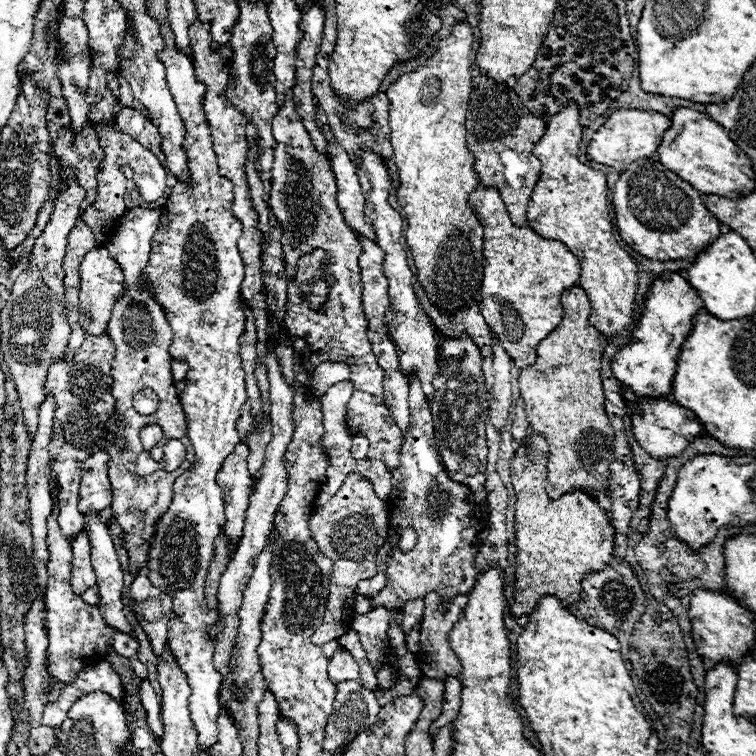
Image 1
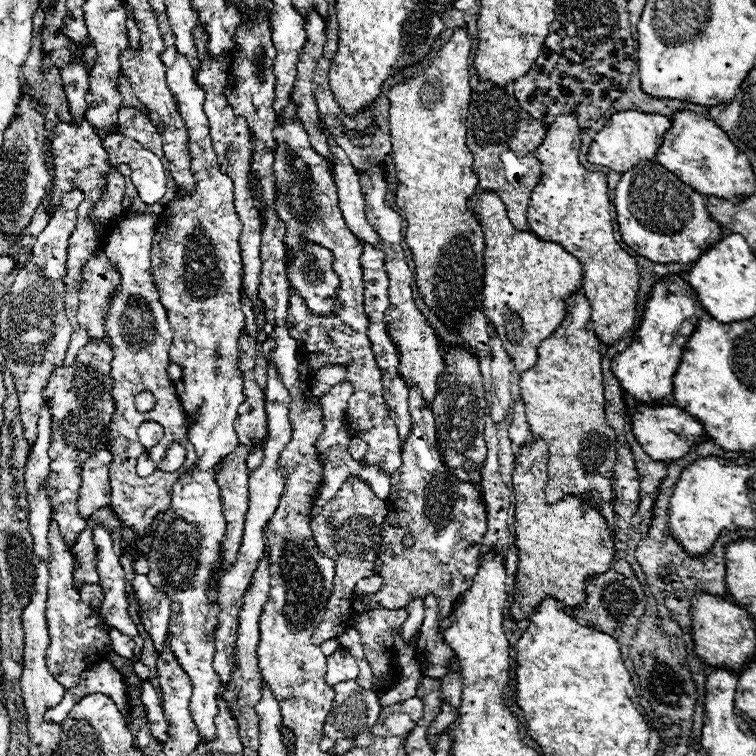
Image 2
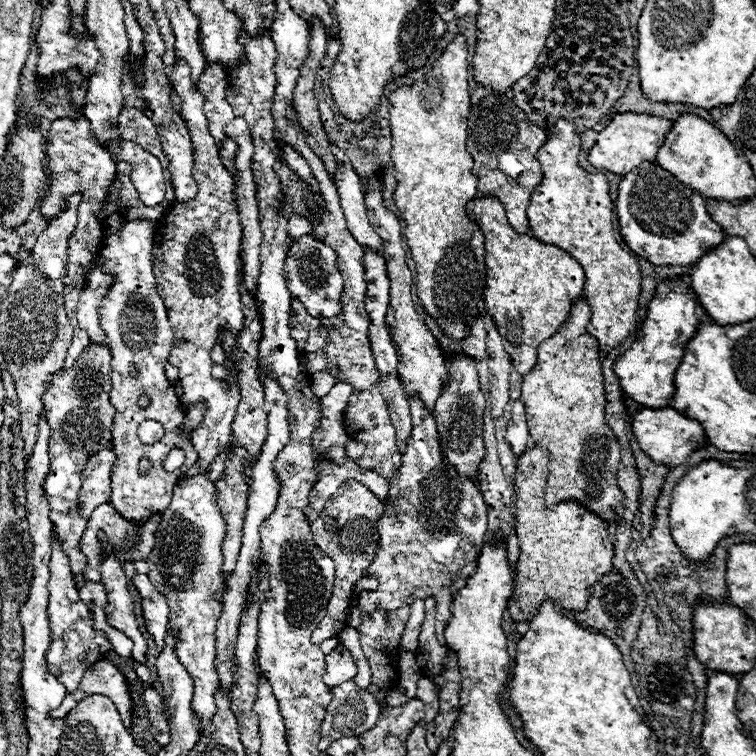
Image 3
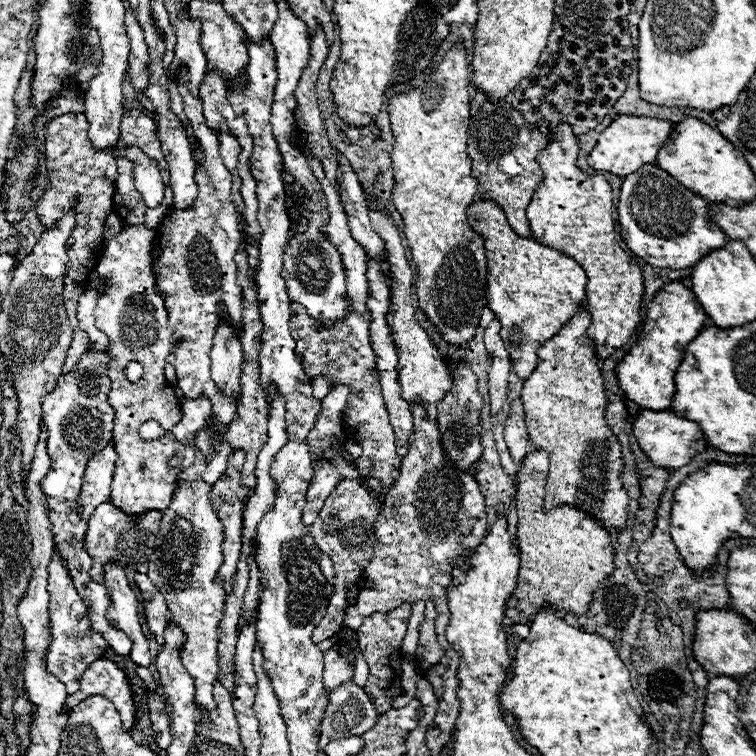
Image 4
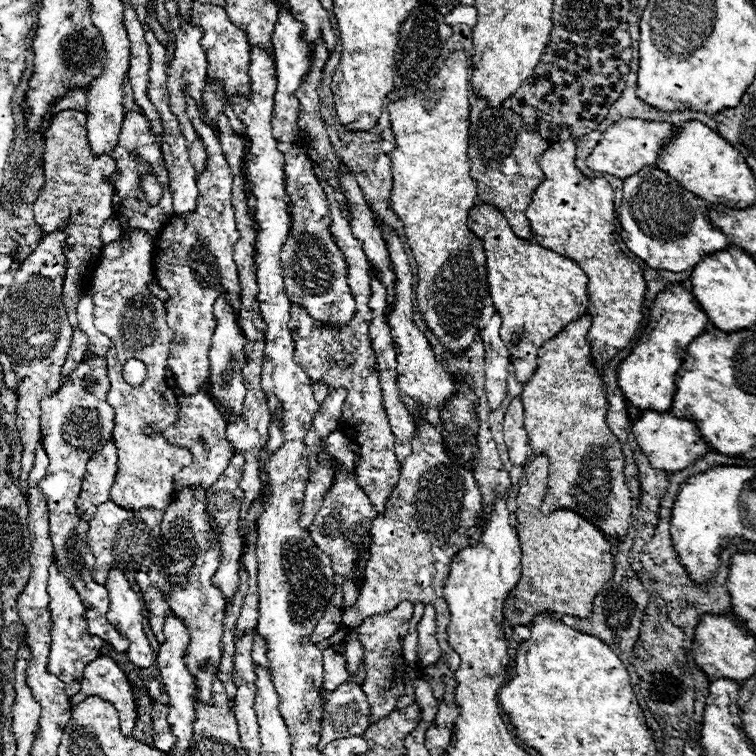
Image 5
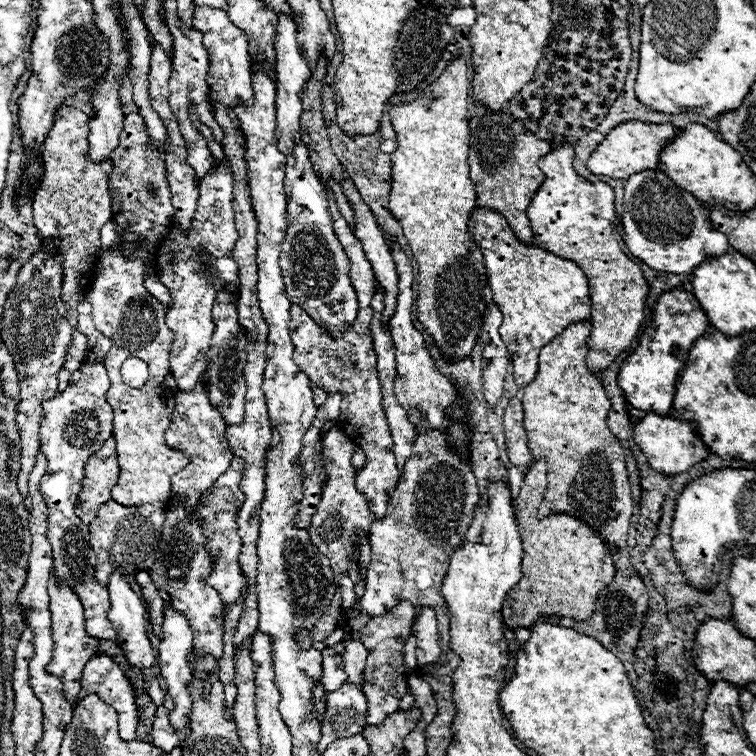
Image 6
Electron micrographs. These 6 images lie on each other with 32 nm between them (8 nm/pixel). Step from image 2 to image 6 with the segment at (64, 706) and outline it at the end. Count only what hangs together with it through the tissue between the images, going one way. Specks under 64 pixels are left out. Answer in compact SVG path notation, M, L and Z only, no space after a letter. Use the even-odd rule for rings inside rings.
M98 654L88 662L82 676L82 690L78 694L78 702L88 696L96 694L104 702L108 702L118 712L118 730L122 738L136 740L136 726L138 726L138 710L134 700L134 690L120 670L120 666L104 654Z

